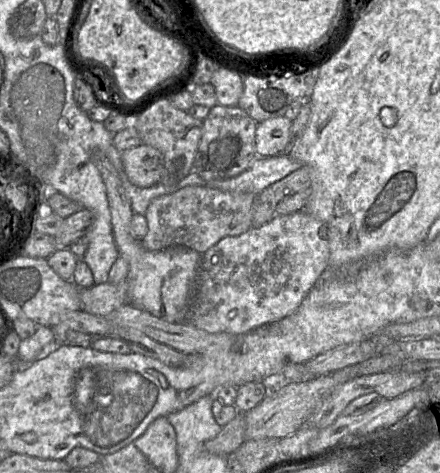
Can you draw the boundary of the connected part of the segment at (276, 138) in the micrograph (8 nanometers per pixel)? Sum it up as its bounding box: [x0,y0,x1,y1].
[255,116,292,157]

